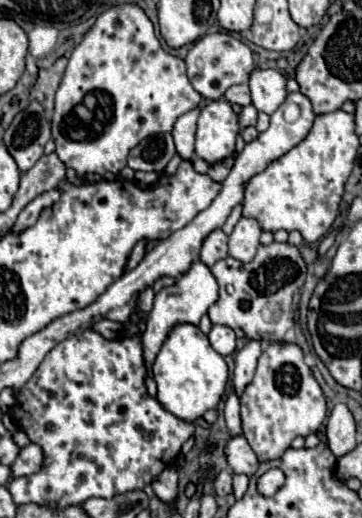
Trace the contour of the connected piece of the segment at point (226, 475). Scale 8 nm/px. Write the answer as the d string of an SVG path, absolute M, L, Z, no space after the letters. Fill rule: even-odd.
M230 471L218 473L218 477L214 479L214 491L220 497L226 497L228 493L232 493L232 473Z

